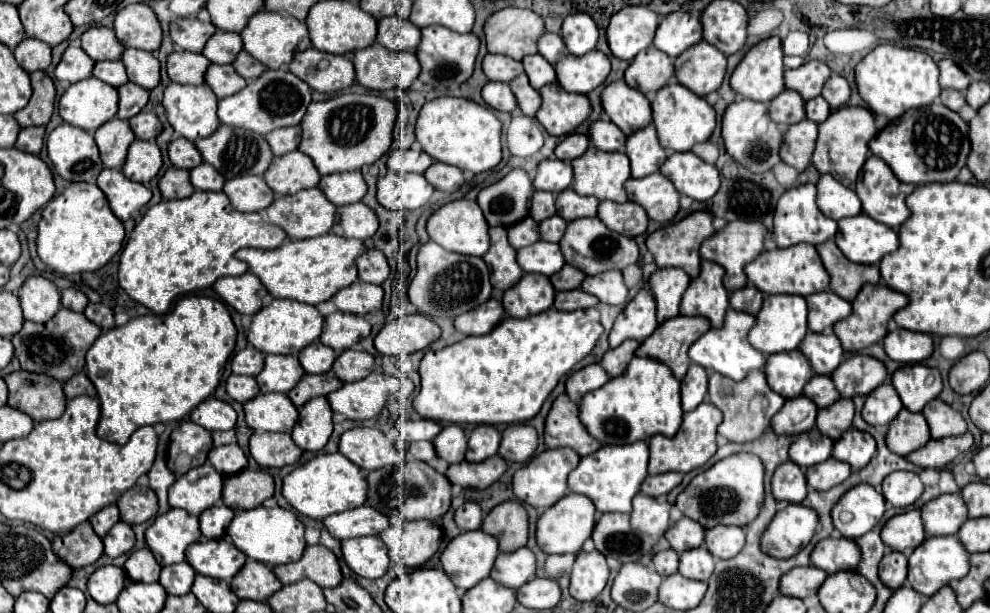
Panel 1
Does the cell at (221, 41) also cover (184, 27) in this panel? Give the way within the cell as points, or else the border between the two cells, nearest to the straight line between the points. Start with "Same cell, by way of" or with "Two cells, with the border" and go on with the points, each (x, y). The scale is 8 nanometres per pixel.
Two cells, with the border (202, 53), (202, 50), (204, 50), (206, 42), (208, 42), (208, 40), (214, 35), (214, 32), (216, 32), (217, 29)

